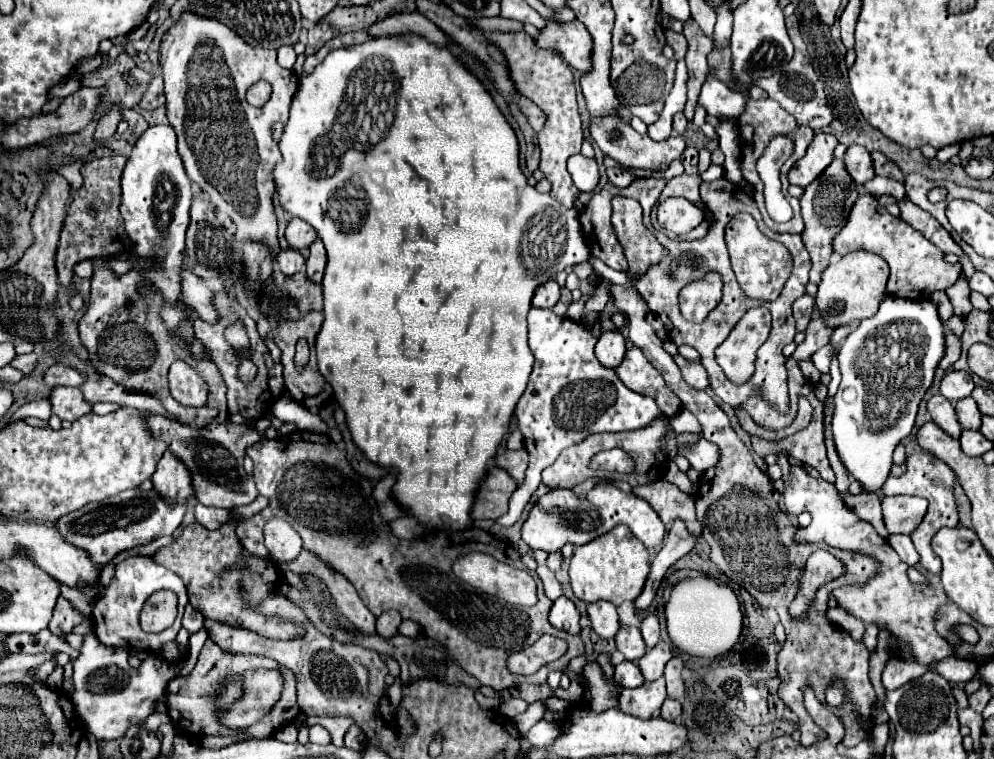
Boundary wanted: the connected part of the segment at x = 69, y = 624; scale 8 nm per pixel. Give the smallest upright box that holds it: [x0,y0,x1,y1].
[48,597,84,637]

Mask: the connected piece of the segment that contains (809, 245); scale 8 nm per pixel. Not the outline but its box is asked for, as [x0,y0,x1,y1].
[800,159,859,285]

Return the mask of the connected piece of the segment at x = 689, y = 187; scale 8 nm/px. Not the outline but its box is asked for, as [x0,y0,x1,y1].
[659,175,705,212]

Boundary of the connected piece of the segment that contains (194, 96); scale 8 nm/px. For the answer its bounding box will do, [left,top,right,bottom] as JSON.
[160,13,298,251]

